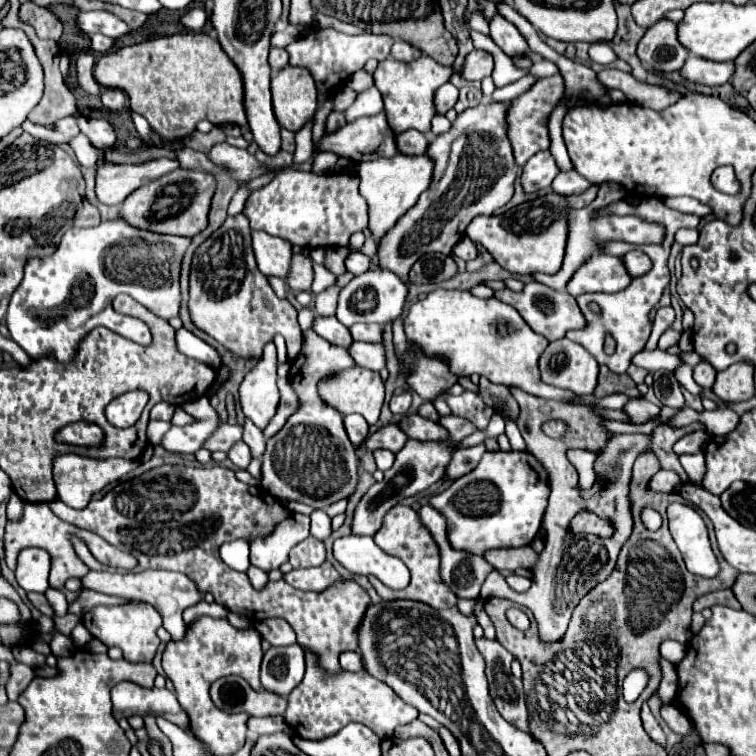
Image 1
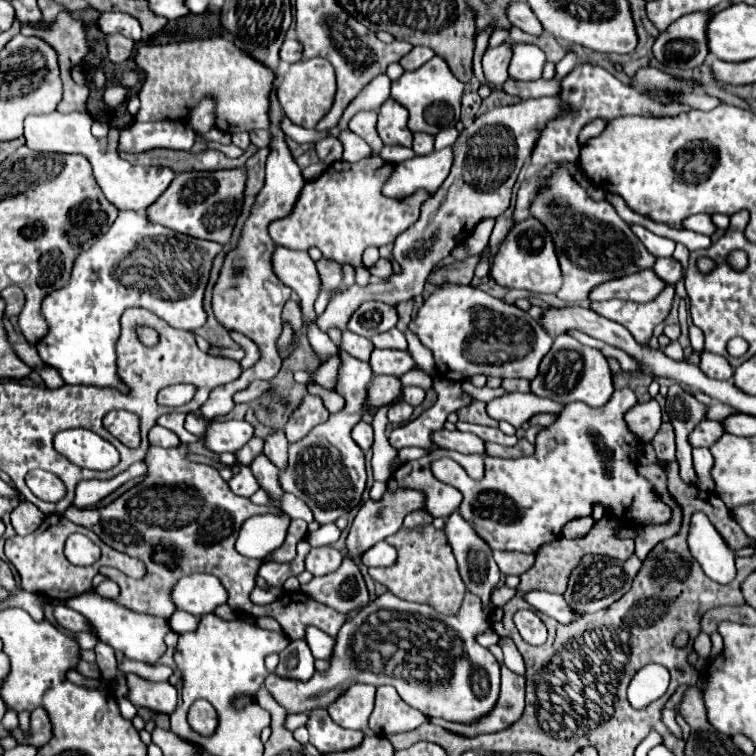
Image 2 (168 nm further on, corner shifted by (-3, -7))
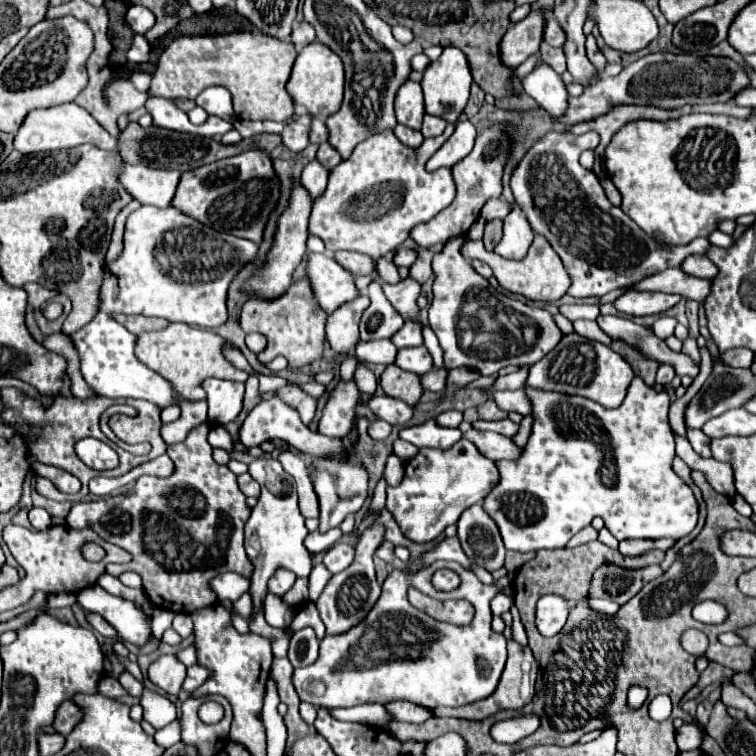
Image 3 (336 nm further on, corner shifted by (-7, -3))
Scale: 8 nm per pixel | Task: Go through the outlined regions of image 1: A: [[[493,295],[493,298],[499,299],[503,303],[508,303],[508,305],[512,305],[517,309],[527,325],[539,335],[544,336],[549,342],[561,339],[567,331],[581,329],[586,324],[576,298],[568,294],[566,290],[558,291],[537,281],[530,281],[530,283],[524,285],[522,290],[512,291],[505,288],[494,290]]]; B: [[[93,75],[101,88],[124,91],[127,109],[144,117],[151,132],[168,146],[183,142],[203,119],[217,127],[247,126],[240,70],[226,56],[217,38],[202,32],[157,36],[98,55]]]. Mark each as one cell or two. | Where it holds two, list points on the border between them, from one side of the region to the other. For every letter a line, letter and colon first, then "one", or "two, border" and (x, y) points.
A: one
B: one

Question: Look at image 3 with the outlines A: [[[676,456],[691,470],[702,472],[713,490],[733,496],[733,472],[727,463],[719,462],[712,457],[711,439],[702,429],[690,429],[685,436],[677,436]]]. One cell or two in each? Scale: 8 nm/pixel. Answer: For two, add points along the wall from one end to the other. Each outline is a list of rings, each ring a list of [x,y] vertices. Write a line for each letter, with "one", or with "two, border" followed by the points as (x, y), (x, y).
A: two, border (685, 436), (694, 451), (703, 457), (712, 457)

